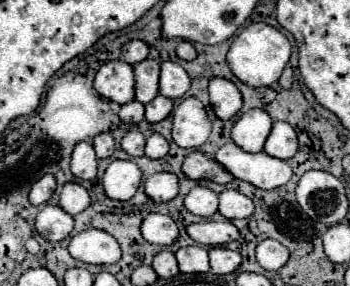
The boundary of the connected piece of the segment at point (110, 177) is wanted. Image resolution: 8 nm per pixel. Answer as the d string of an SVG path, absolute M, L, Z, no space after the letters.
M113 160L101 180L111 200L129 200L141 184L141 170L131 160Z

